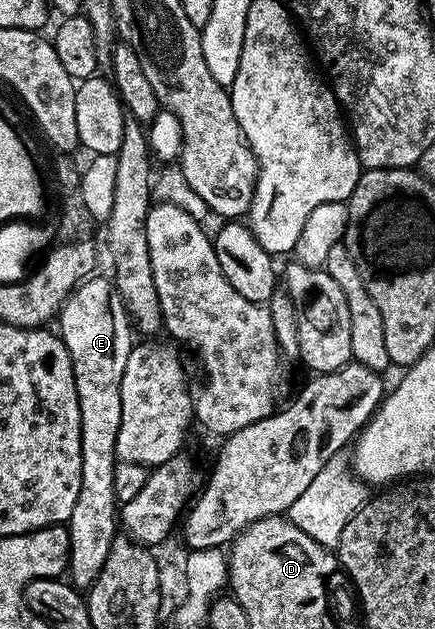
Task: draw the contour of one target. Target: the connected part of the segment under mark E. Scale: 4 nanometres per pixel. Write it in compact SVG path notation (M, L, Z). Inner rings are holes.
M100 274L78 285L60 308L58 335L63 340L72 359L74 386L78 390L78 410L82 422L82 486L78 489L78 502L74 502L74 514L70 514L68 529L68 562L71 583L77 589L87 590L98 578L106 554L118 535L118 501L116 499L116 442L118 426L122 423L122 374L126 371L126 358L134 343L134 329L124 309L122 298L116 293L111 279L103 280Z

